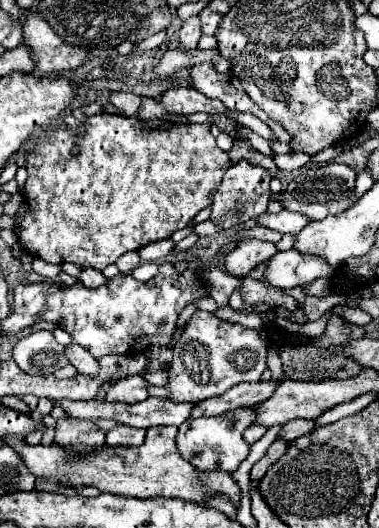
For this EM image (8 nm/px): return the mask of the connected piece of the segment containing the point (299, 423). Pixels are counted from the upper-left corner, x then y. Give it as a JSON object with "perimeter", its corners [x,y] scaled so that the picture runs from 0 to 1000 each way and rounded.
{"perimeter":[[[781,792],[781,795],[765,795],[760,803],[749,803],[739,826],[755,830],[760,837],[792,830],[792,826],[813,826],[834,814],[834,795],[807,795],[807,792]]]}

